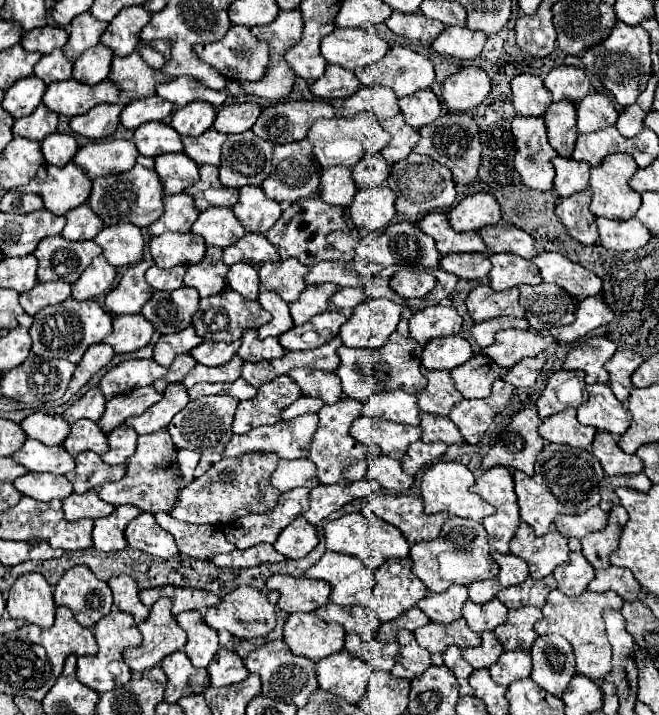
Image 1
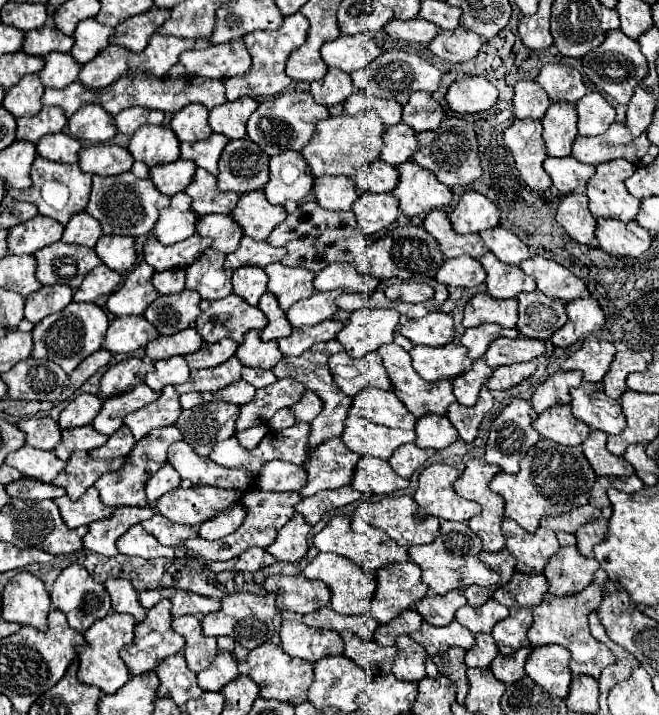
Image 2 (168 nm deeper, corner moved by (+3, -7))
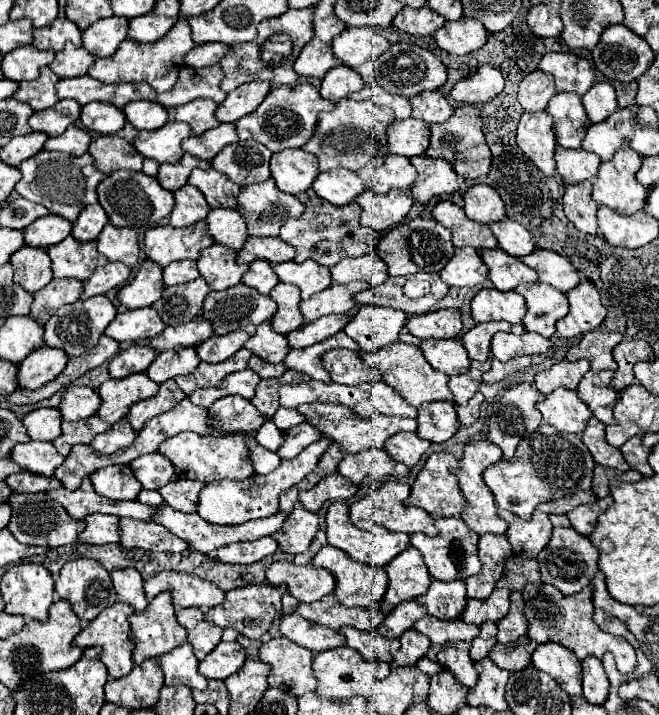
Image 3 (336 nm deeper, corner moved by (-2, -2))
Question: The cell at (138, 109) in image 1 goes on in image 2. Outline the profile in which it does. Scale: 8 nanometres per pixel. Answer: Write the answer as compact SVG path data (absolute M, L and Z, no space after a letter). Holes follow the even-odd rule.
M130 107L116 115L116 127L120 133L126 135L134 135L134 131L142 125L162 125L162 121L164 121L162 111L152 111L144 107Z

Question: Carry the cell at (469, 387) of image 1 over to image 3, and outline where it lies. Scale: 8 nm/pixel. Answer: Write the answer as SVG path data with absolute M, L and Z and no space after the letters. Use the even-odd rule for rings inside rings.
M483 360L483 362L471 362L469 370L459 374L459 376L451 376L449 380L449 388L453 392L453 402L455 404L467 404L469 398L479 390L479 384L483 382L483 374L491 368L491 360Z

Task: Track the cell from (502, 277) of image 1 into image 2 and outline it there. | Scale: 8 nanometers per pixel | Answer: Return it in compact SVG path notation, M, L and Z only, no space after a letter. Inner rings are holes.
M492 253L480 257L480 263L488 275L486 277L488 293L496 299L508 299L508 297L516 297L518 293L536 289L534 279L530 275L522 273L520 267L498 261L498 257L494 257Z

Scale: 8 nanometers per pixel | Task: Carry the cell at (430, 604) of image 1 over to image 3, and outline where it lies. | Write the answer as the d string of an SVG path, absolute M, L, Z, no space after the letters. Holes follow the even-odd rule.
M433 580L427 594L419 596L417 602L421 602L427 608L427 614L431 614L435 618L457 620L457 618L461 618L465 606L467 606L465 584L461 580L451 580L447 584Z

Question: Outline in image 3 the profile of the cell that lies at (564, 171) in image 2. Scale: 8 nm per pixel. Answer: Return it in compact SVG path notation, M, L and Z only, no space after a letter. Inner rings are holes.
M557 146L555 148L555 162L557 162L557 172L561 174L565 184L579 184L583 180L593 182L597 178L599 170L599 156L591 152L579 150L567 150Z

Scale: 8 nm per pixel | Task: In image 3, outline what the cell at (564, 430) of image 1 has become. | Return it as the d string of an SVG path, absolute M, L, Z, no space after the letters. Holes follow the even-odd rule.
M557 388L543 402L537 404L543 420L565 434L581 434L593 412L579 400L575 390Z

